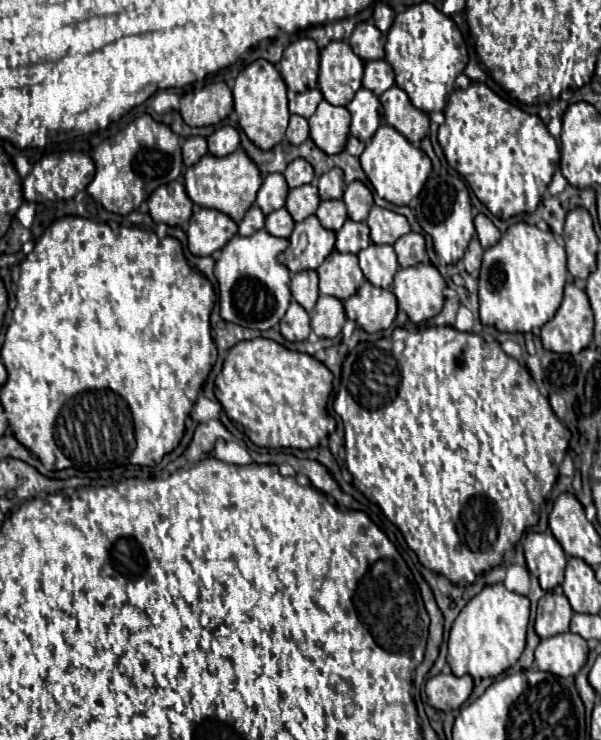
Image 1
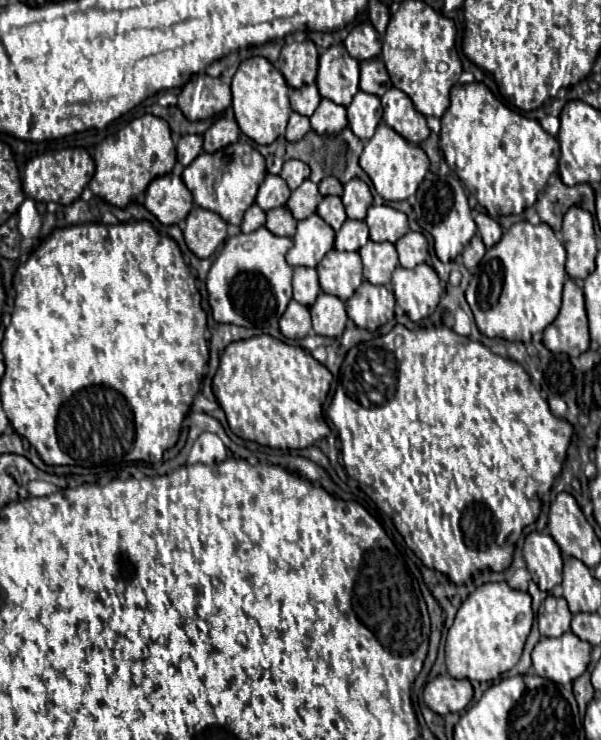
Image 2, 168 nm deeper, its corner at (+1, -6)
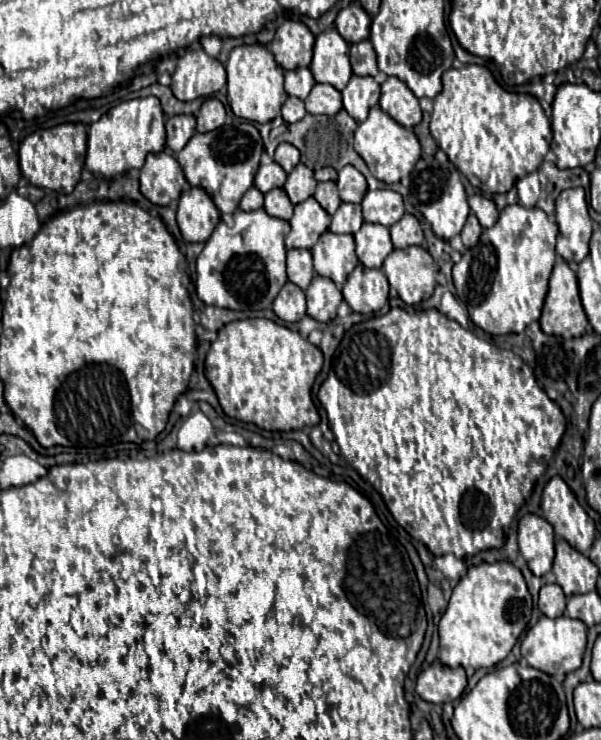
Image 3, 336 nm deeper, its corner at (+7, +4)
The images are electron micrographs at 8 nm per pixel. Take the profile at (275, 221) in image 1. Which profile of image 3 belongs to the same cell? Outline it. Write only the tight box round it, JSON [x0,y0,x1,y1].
[264,189,294,221]

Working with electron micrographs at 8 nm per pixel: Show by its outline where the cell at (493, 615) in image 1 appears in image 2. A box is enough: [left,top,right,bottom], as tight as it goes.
[446,583,534,681]

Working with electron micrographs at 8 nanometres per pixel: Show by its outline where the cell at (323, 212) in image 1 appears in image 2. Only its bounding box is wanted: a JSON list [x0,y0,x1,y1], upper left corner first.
[316,197,346,231]

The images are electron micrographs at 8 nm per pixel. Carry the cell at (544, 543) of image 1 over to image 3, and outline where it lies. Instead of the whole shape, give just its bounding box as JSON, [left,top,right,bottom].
[518,515,554,577]

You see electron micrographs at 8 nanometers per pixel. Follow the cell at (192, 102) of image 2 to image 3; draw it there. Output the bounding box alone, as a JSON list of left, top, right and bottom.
[170,49,224,101]

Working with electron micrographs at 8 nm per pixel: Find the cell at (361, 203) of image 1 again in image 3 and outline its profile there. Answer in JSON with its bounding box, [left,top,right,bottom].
[338,165,366,203]

